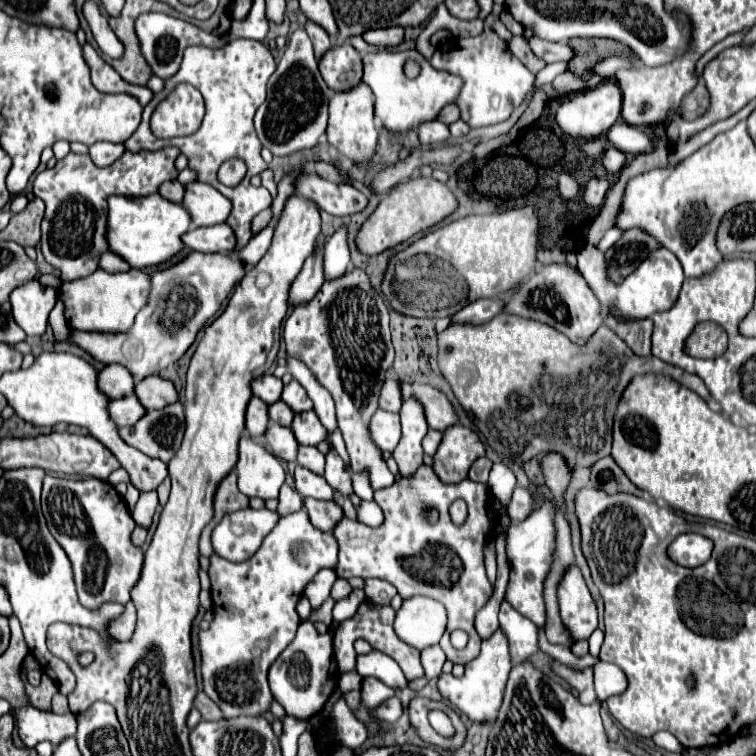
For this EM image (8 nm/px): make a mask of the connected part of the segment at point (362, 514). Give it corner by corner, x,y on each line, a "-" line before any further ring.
361,502
357,506
357,520
367,526
381,526
383,524
383,512
375,502

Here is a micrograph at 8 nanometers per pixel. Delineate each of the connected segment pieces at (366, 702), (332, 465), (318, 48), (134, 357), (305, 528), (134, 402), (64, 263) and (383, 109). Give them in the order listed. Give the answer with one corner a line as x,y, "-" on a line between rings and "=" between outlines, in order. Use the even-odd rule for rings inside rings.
363,678
363,688
361,688
361,700
363,702
361,702
361,710
355,712
355,716
359,720
367,722
367,724
375,722
367,712
373,710
373,708
377,708
383,700
391,698
393,694
395,694
395,690
389,688
389,686
385,686
381,680
377,680
377,678
=
331,448
325,454
325,474
323,476
331,484
331,488
343,492
343,496
349,496
353,492
353,488
351,488
351,472
345,470
345,464
339,458
339,454
335,452
335,448
=
307,20
307,24
305,24
305,32
309,34
309,38
311,38
311,42
313,42
315,56
321,58
323,52
327,52
327,50
331,48
329,34
327,34
323,28
319,28
319,24
315,24
315,22
311,22
311,20
=
191,252
177,264
151,272
151,292
143,310
137,314
127,334
99,334
69,330
69,340
103,364
123,364
135,380
157,376
169,364
175,364
193,344
199,328
215,316
233,286
243,278
245,266
233,254
=
305,510
283,516
277,526
263,540
261,548
253,558
233,564
219,556
209,558
209,580
211,580
211,598
213,598
213,622
207,632
199,632
199,652
201,652
201,674
203,674
203,692
221,708
225,718
237,716
261,716
269,710
273,696
267,684
269,666
277,656
291,644
295,630
299,626
299,614
295,606
303,594
307,582
321,568
335,568
337,564
337,540
327,532
319,532
-
303,548
307,554
295,558
295,550
=
135,396
129,398
119,398
119,400
111,400
111,404
107,406
107,412
111,412
111,420
115,420
115,424
121,426
131,426
135,424
145,408
139,404
139,400
=
163,148
157,152
123,152
123,156
111,166
99,168
91,162
89,154
69,154
57,162
55,168
47,168
37,174
33,192
45,202
45,218
41,224
41,250
45,260
61,272
61,280
83,278
99,268
99,256
107,252
105,224
107,224
107,198
111,194
121,196
147,196
157,188
177,178
175,158
179,148
=
399,50
399,52
367,52
363,54
363,82
371,86
375,94
375,114
379,122
391,132
415,130
421,122
435,120
439,110
445,104
455,102
455,96
461,90
461,78
449,72
441,72
431,68
431,64
417,50
-
413,60
419,64
421,72
417,78
405,76
405,62

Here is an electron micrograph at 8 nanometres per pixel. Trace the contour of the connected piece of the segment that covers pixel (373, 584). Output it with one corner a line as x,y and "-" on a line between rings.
367,578
365,586
363,586
365,596
375,602
375,604
389,604
391,598
397,594
397,590
383,580
375,580
375,578

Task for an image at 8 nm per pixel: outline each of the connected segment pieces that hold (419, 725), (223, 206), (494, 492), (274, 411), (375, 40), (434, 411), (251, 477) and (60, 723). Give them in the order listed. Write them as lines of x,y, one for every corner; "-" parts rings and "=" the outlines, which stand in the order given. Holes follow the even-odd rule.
413,698
413,700
409,702
409,722
411,722
411,726
415,728
415,732
419,734
421,740
425,740
427,744
433,744
433,746
437,746
437,748
457,750
457,748
461,748
461,746
465,744
467,728
465,728
465,724
461,722
459,714
457,714
449,704
445,704
445,702
435,702
435,700
429,700
429,698
-
431,708
441,708
441,710
453,720
453,726
455,726
457,734
455,734
451,740
439,736
439,734
431,728
431,724
429,724
429,720
427,720
427,712
429,712
=
197,180
185,186
181,206
187,208
193,228
221,224
231,212
231,202
223,194
219,194
213,186
=
493,464
487,484
489,484
491,496
499,498
503,504
507,504
511,500
511,492
517,486
513,472
505,464
=
281,400
275,404
269,404
269,420
281,424
281,426
291,426
293,420
293,412
291,408
287,408
287,404
283,404
=
379,28
363,32
363,40
371,46
399,46
403,42
403,28
=
401,380
401,392
403,392
403,402
409,398
415,398
415,400
419,400
419,404
423,404
429,428
443,432
443,428
457,424
453,406
445,398
445,394
441,394
439,390
427,386
427,384
415,384
415,382
=
247,436
239,440
239,460
235,464
235,472
239,490
249,498
277,498
279,488
285,482
285,470
279,458
=
23,706
13,708
11,714
17,722
19,738
27,748
33,748
43,740
51,740
53,746
57,746
61,740
73,736
77,730
77,722
71,712
53,714
53,712
41,712
31,706

